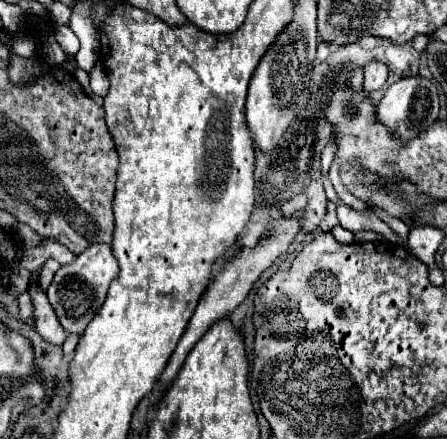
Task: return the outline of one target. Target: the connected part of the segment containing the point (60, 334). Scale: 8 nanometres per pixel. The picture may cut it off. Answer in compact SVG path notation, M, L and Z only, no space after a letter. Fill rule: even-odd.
M32 285L28 291L30 291L32 301L34 301L36 331L44 337L44 341L54 343L54 345L62 345L66 339L66 331L60 327L56 313L52 311L52 305L48 303L48 297L42 293L40 285Z

